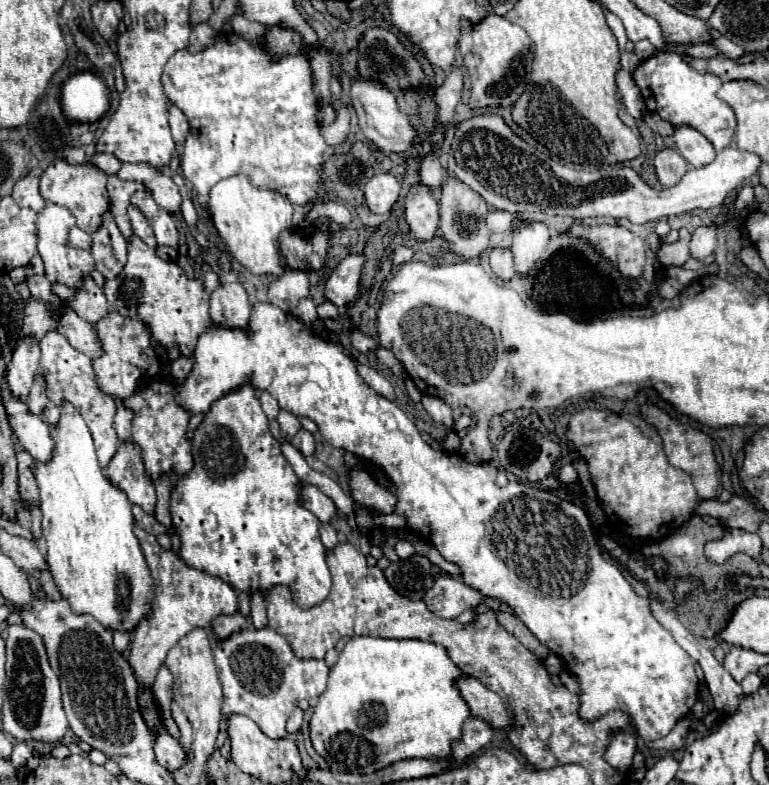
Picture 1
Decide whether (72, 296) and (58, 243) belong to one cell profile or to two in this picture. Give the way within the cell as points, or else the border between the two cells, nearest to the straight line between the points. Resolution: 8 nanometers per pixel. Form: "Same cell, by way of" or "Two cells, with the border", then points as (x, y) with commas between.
Two cells, with the border (64, 304), (57, 296), (52, 294), (51, 285), (53, 283), (62, 283), (72, 288), (79, 288), (84, 283), (84, 278), (90, 275)

